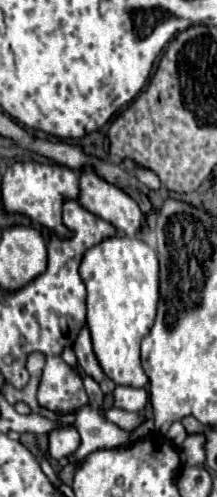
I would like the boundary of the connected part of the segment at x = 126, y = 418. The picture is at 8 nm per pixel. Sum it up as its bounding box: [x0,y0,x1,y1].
[102,408,144,430]

